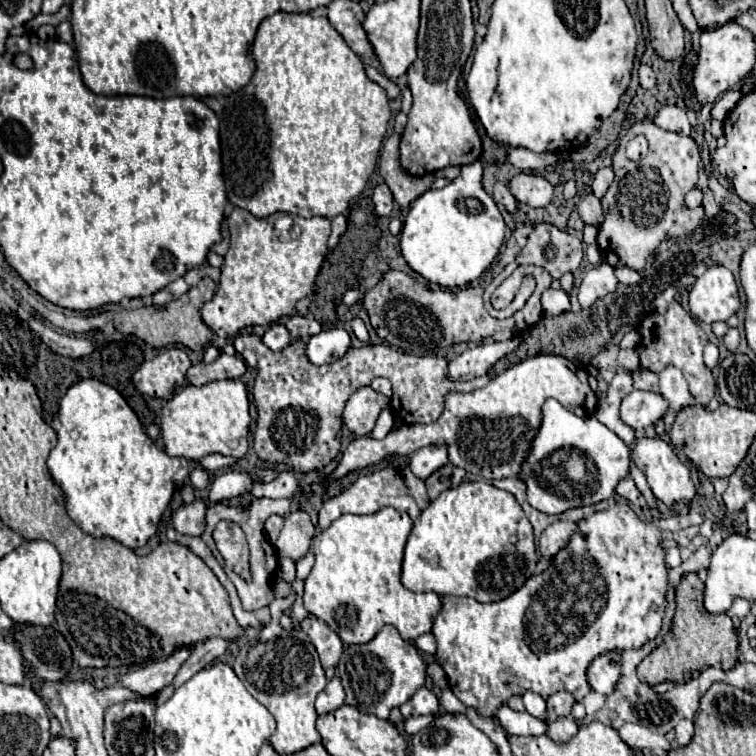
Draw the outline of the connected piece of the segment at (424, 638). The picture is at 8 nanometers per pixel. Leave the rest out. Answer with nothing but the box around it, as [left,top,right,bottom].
[414,633,436,655]

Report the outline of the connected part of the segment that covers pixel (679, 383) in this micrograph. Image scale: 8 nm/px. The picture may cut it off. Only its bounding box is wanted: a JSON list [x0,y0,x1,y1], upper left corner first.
[658,365,692,411]

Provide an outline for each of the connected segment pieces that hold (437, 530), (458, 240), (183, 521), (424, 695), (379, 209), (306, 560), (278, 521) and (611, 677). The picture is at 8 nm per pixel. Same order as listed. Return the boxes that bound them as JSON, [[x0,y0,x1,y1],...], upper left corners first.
[[402,481,538,603],[400,161,504,289],[172,499,206,535],[400,687,440,717],[372,183,394,217],[296,551,314,579],[264,517,282,543],[586,653,620,695]]

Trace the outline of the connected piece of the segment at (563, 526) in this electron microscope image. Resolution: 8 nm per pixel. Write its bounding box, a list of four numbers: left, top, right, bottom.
[540,521,578,559]

